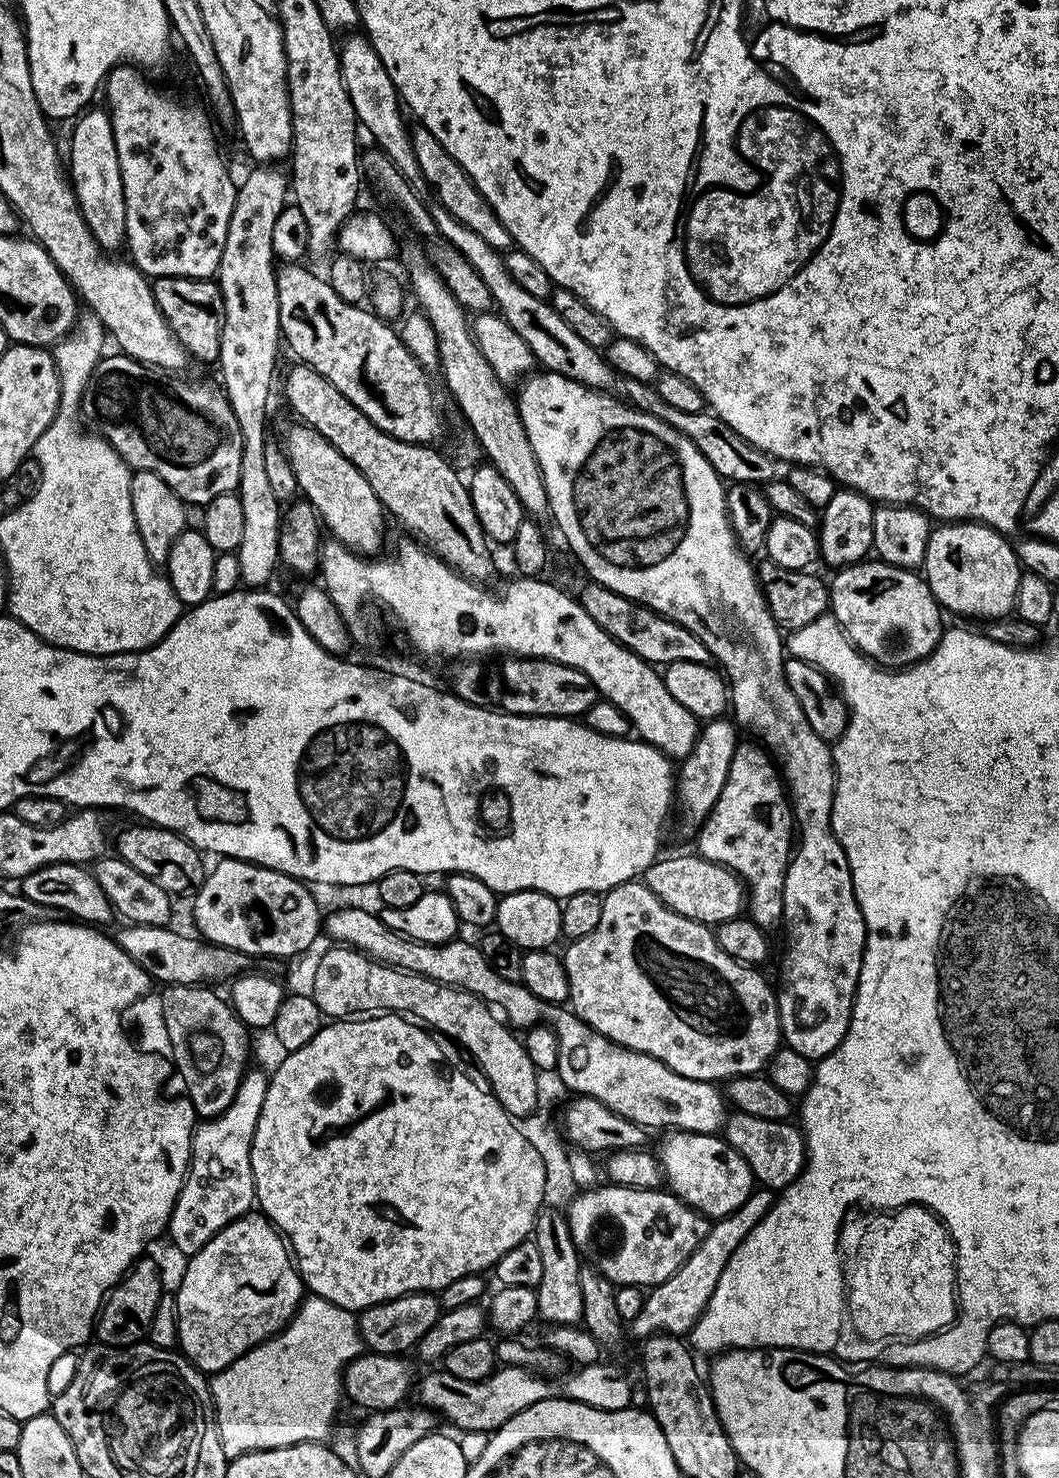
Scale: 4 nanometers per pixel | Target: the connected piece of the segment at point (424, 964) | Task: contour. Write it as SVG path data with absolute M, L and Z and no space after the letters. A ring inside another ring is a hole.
M340 908L337 910L337 912L330 913L329 916L327 913L327 915L325 915L322 920L322 932L325 937L328 935L329 938L332 939L332 942L335 942L337 945L354 948L357 952L364 953L364 955L368 956L371 960L377 960L379 964L384 964L387 966L387 968L398 968L402 972L412 972L416 976L425 976L426 978L430 978L439 984L449 984L451 988L460 988L464 992L469 992L470 994L479 996L485 1004L503 1013L503 1015L506 1017L507 1023L511 1025L513 1029L527 1030L543 1024L552 1028L554 1030L554 1034L558 1038L558 1042L560 1043L558 1063L556 1064L554 1072L555 1075L560 1075L561 1082L564 1083L565 1086L568 1087L570 1091L572 1091L572 1094L575 1094L576 1096L593 1096L594 1098L598 1098L598 1102L602 1102L602 1106L610 1106L610 1110L614 1110L614 1114L622 1114L622 1118L626 1118L630 1122L634 1122L638 1125L639 1128L643 1128L645 1130L651 1130L651 1128L664 1128L663 1130L697 1132L698 1134L706 1134L707 1136L710 1136L719 1133L721 1129L723 1129L730 1115L730 1108L726 1103L725 1093L721 1091L721 1089L717 1087L713 1081L691 1080L682 1074L678 1074L674 1070L670 1070L670 1066L666 1066L662 1062L658 1062L658 1058L647 1056L645 1052L635 1052L629 1048L624 1048L621 1046L621 1044L612 1043L612 1041L608 1040L605 1036L594 1031L594 1029L592 1029L591 1026L589 1026L586 1022L579 1020L575 1012L572 1011L571 1007L561 1006L558 1004L547 1004L547 1002L545 1002L542 998L538 998L534 994L530 994L530 990L524 987L523 984L514 980L507 980L506 978L502 978L502 976L498 974L498 972L494 970L494 968L490 966L488 962L486 962L486 958L482 958L482 950L480 949L479 943L472 941L471 944L471 942L468 940L460 940L461 938L453 938L447 940L447 942L444 944L427 944L426 942L418 942L414 938L406 938L402 934L398 934L394 930L390 930L390 926L386 926L386 922L382 922L382 918L375 911L367 912L367 910L364 908Z

